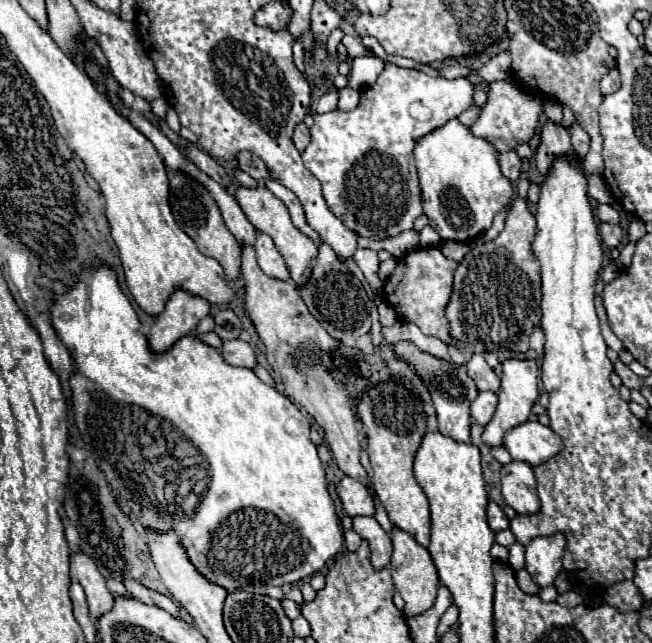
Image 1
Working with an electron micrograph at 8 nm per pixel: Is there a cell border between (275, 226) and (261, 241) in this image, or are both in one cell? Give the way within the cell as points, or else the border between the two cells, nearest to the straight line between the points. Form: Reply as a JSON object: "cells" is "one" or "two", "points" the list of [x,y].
{"cells":"two","points":[[257,233],[264,233],[272,238],[276,248],[282,254],[290,269],[291,281]]}

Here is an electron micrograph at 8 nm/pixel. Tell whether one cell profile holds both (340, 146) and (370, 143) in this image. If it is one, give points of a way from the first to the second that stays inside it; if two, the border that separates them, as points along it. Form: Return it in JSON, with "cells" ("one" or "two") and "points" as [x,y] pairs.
{"cells":"one","points":[[353,143]]}

